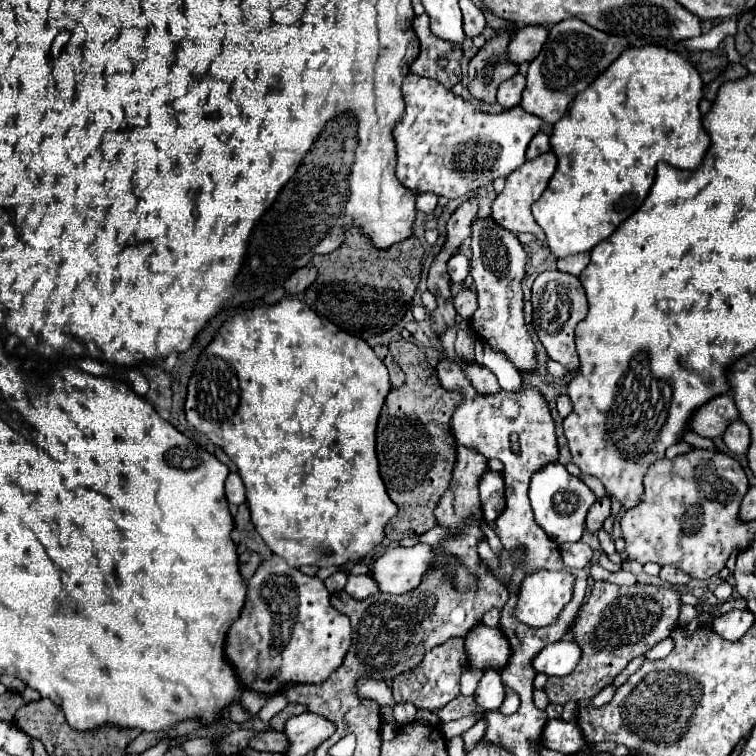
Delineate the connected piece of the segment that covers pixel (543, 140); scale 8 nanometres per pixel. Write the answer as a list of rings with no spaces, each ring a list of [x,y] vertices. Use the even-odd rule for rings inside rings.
[[[539,131],[539,133],[531,139],[531,143],[529,143],[529,147],[527,147],[527,159],[533,159],[533,157],[537,157],[537,155],[541,155],[541,153],[547,153],[549,149],[551,149],[549,135],[543,133],[543,131]]]

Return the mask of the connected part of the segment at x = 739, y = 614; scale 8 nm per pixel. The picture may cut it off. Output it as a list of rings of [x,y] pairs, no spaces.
[[[735,609],[727,615],[721,615],[713,621],[713,629],[715,633],[721,637],[721,639],[727,639],[727,641],[739,641],[755,623],[755,617],[751,615],[751,611],[743,609]]]

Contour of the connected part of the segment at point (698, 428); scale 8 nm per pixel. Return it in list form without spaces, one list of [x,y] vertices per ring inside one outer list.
[[[721,395],[695,411],[689,429],[701,437],[719,437],[735,419],[739,419],[735,401],[729,395]]]

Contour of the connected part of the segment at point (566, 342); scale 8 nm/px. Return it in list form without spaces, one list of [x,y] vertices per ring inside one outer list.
[[[545,271],[533,283],[531,303],[533,303],[533,329],[539,341],[543,343],[547,355],[553,361],[561,363],[567,371],[575,373],[579,369],[579,357],[573,343],[573,331],[575,325],[583,321],[587,315],[587,299],[579,279],[563,271]]]

